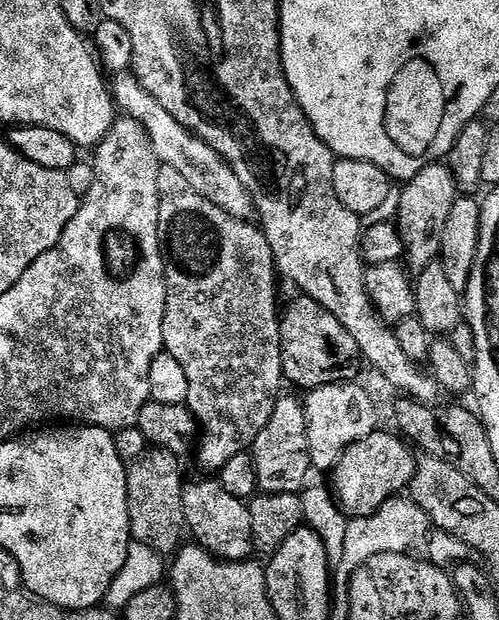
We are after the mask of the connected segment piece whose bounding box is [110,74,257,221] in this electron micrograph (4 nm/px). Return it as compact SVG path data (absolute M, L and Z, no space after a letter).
M120 74L111 81L110 91L114 97L114 103L125 117L137 120L150 138L156 157L160 159L161 165L173 167L182 174L190 186L202 196L221 207L228 215L236 219L251 221L257 215L256 205L252 203L252 196L242 186L238 174L220 155L206 142L202 142L194 133L183 128L178 121L165 108L161 106L132 74Z

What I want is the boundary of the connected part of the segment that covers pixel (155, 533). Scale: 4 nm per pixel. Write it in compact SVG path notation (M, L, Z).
M164 448L151 449L144 459L128 471L128 509L133 539L159 552L172 556L183 545L182 536L188 526L186 494L182 486L181 459Z

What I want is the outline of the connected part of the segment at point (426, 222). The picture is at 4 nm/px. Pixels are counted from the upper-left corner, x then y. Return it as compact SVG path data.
M437 162L426 166L418 175L403 185L404 193L400 196L400 220L398 227L401 242L404 243L405 257L409 256L417 266L425 266L437 259L443 242L450 210L458 197L456 180L449 165Z

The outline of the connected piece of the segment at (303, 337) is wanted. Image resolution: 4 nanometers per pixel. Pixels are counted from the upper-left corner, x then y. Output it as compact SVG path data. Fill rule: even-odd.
M303 294L297 297L288 309L283 309L280 322L280 349L285 381L303 390L355 381L362 357L358 342L350 338L350 330L346 330L346 326L342 326L342 322L338 322L338 318L334 318L326 306L314 302L314 298Z

